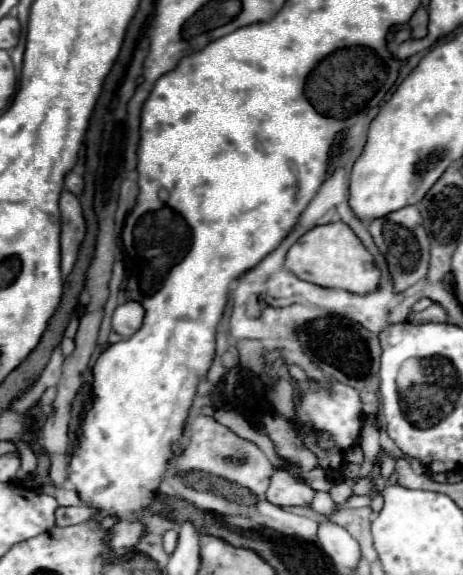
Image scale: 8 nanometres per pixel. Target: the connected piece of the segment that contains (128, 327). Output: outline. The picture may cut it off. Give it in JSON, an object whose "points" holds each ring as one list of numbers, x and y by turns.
{"points":[[124,302,116,308,112,316,112,330,122,336,132,336,132,332,140,330,140,324,144,322,144,308,140,302]]}

